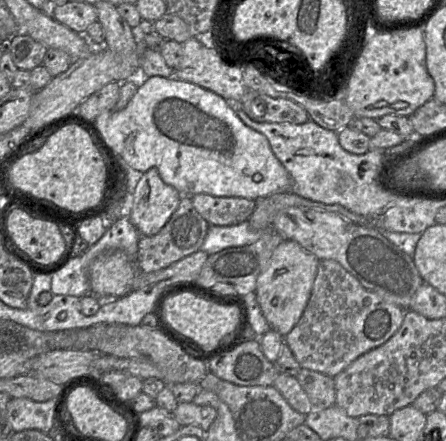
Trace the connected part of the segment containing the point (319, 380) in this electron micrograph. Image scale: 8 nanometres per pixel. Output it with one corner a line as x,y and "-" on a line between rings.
301,367
296,378
307,394
312,410
321,411
335,405
334,377

